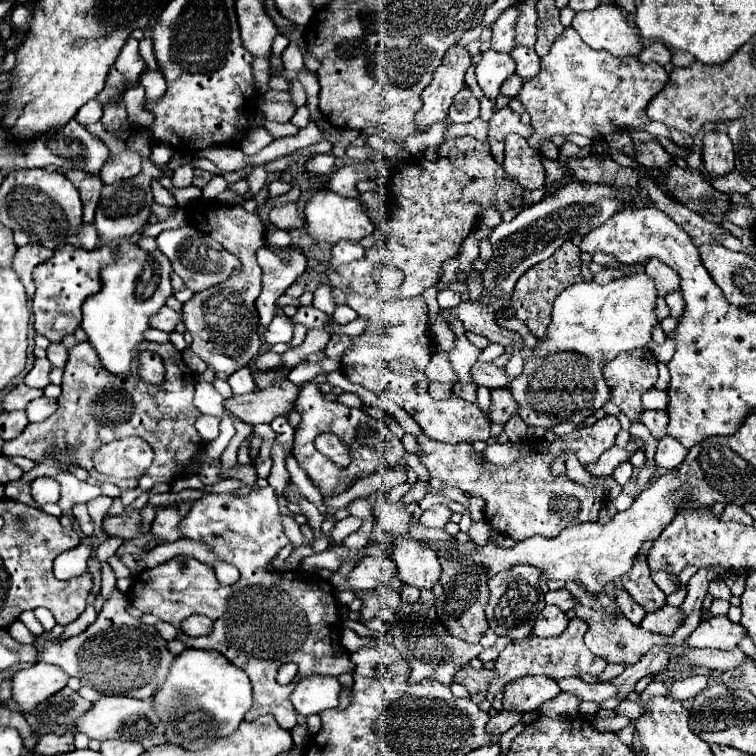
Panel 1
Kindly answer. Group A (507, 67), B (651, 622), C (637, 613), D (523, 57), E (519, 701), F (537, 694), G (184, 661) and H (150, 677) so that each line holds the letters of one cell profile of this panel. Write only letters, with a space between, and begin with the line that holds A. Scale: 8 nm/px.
A
B
C
D
E F
G
H

